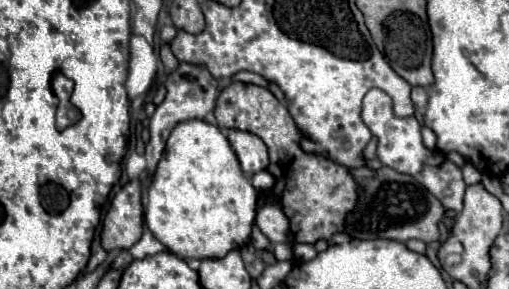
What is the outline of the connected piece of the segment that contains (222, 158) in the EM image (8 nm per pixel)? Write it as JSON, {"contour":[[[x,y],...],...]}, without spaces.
{"contour":[[[205,120],[179,122],[165,146],[165,152],[157,164],[153,180],[147,188],[145,226],[153,236],[163,242],[179,258],[211,258],[211,254],[227,254],[231,246],[243,246],[249,242],[251,226],[257,210],[257,190],[245,178],[241,164],[227,140],[227,136]]]}

